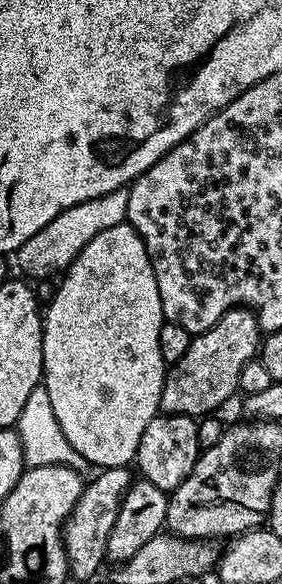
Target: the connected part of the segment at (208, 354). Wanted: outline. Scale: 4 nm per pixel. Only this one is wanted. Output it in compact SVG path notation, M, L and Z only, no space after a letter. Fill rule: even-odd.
M232 308L210 330L193 335L190 350L167 369L160 407L170 416L203 418L215 413L232 395L237 395L242 370L260 351L262 329L251 308Z

